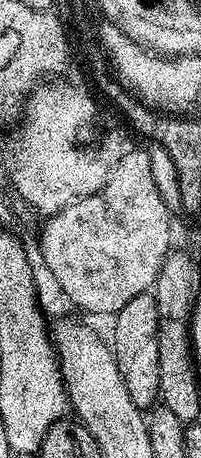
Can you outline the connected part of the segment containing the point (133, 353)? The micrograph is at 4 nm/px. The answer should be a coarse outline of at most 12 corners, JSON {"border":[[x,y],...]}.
{"border":[[135,295],[112,318],[131,403],[158,404],[159,307]]}

